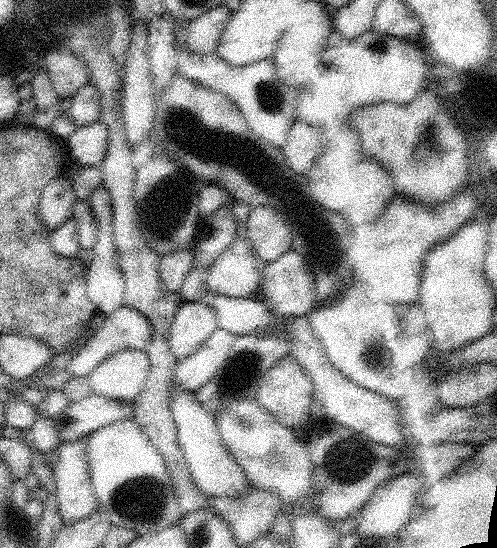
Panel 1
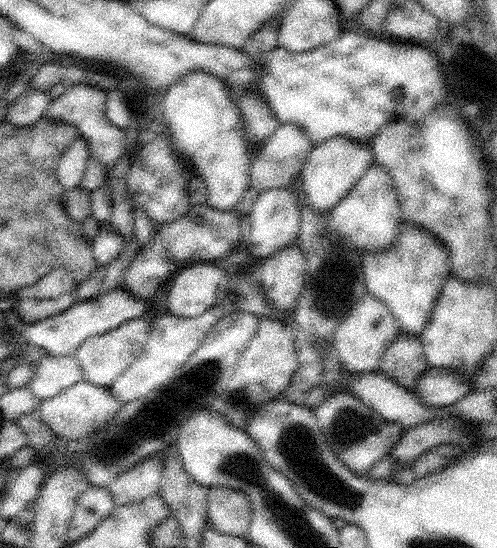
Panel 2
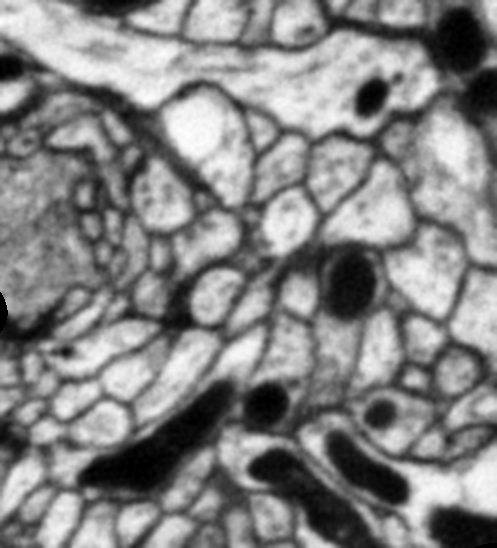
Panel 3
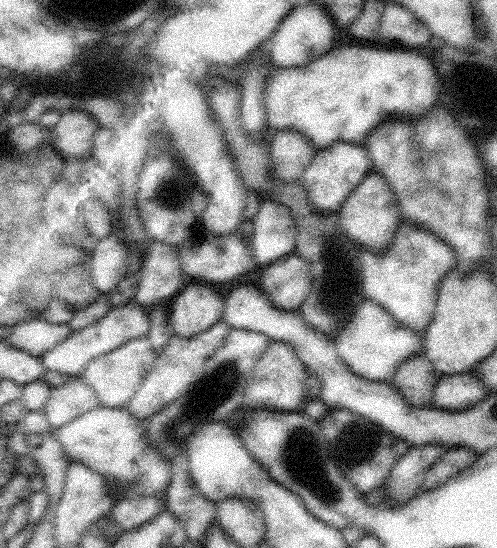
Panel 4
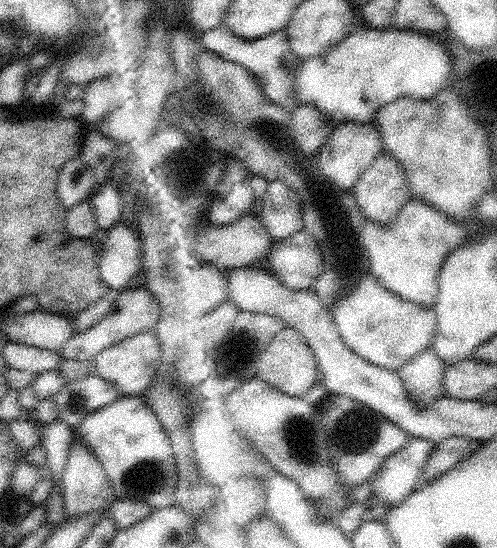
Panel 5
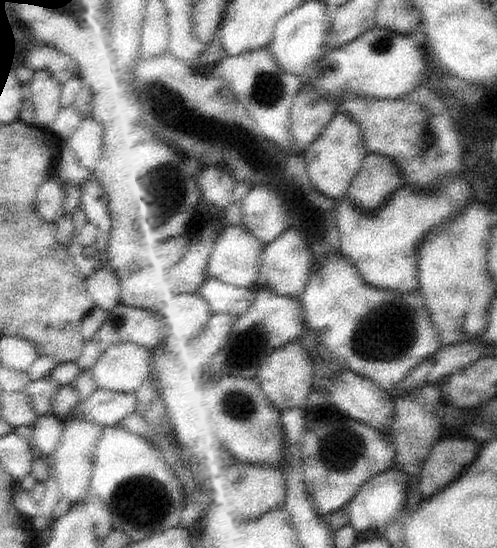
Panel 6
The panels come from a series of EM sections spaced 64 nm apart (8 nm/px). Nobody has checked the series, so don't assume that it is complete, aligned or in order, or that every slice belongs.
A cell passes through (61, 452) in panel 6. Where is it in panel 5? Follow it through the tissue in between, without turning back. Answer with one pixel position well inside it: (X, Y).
(86, 489)

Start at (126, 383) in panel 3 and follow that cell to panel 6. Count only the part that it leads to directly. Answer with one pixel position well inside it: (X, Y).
(128, 368)

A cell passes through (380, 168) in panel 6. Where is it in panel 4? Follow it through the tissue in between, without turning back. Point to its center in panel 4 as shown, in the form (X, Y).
(372, 216)

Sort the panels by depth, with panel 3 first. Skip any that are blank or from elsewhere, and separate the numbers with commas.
3, 2, 4, 5, 1, 6

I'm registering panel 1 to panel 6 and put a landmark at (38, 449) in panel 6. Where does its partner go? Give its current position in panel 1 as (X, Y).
(38, 450)

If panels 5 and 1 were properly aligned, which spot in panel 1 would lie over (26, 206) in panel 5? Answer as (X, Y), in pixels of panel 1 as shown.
(11, 229)

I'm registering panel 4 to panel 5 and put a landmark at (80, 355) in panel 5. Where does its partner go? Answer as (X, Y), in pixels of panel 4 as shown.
(72, 363)

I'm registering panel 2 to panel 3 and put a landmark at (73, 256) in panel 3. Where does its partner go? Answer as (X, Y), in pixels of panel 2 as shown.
(59, 235)

